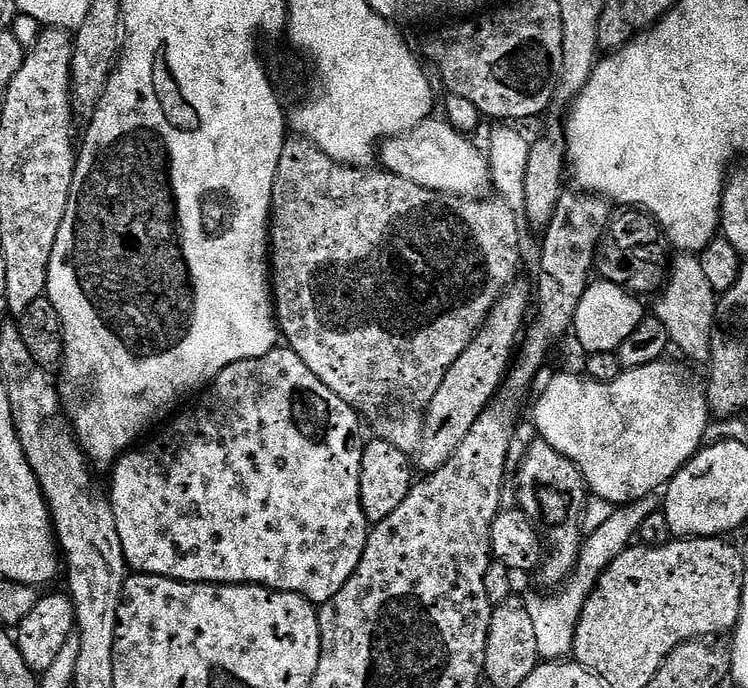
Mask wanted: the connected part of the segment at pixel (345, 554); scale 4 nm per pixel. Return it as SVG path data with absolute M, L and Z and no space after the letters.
M213 380L210 386L203 389L202 395L204 397L193 408L186 409L184 417L181 420L174 421L165 430L164 436L156 436L149 444L141 443L135 450L125 451L120 456L110 472L110 477L112 477L110 499L118 526L118 538L122 538L124 563L133 573L146 576L162 576L166 580L184 580L187 584L262 584L265 588L276 589L277 592L299 592L301 596L308 597L317 606L323 606L330 598L334 598L334 594L338 594L338 590L342 590L342 586L346 586L346 582L354 574L354 570L358 570L358 562L362 562L362 554L366 550L366 542L370 531L370 525L360 501L360 467L362 466L362 454L366 443L364 428L360 425L359 414L361 415L361 413L353 405L347 404L342 398L338 398L334 394L334 390L330 390L330 386L326 386L320 380L304 380L298 390L300 390L300 394L290 394L290 396L232 396L232 380Z

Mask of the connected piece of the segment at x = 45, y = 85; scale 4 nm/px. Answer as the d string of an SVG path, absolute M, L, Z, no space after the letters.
M44 28L40 32L34 44L25 51L23 64L8 86L1 108L6 114L66 114L66 110L73 109L73 35L64 28Z

